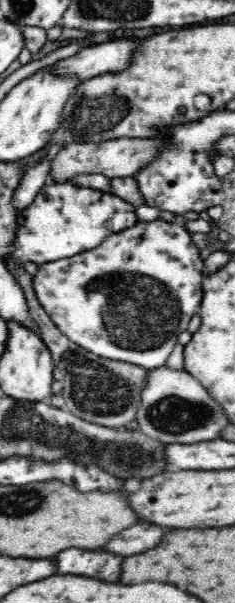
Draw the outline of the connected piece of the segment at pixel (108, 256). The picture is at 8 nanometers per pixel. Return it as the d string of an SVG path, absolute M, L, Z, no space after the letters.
M159 218L123 229L95 249L39 265L32 275L31 287L48 318L74 344L102 358L153 370L166 365L179 334L186 331L189 320L198 313L204 274L204 261L199 258L192 234L176 222Z

